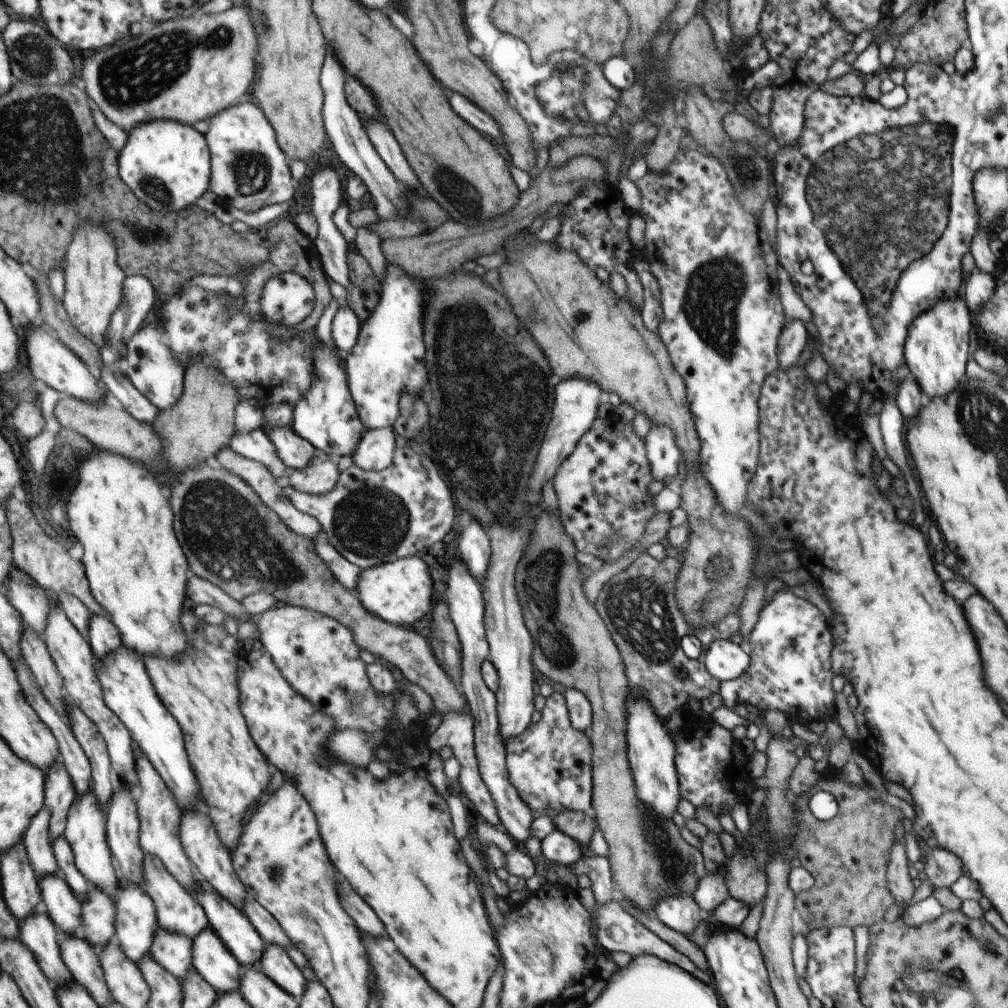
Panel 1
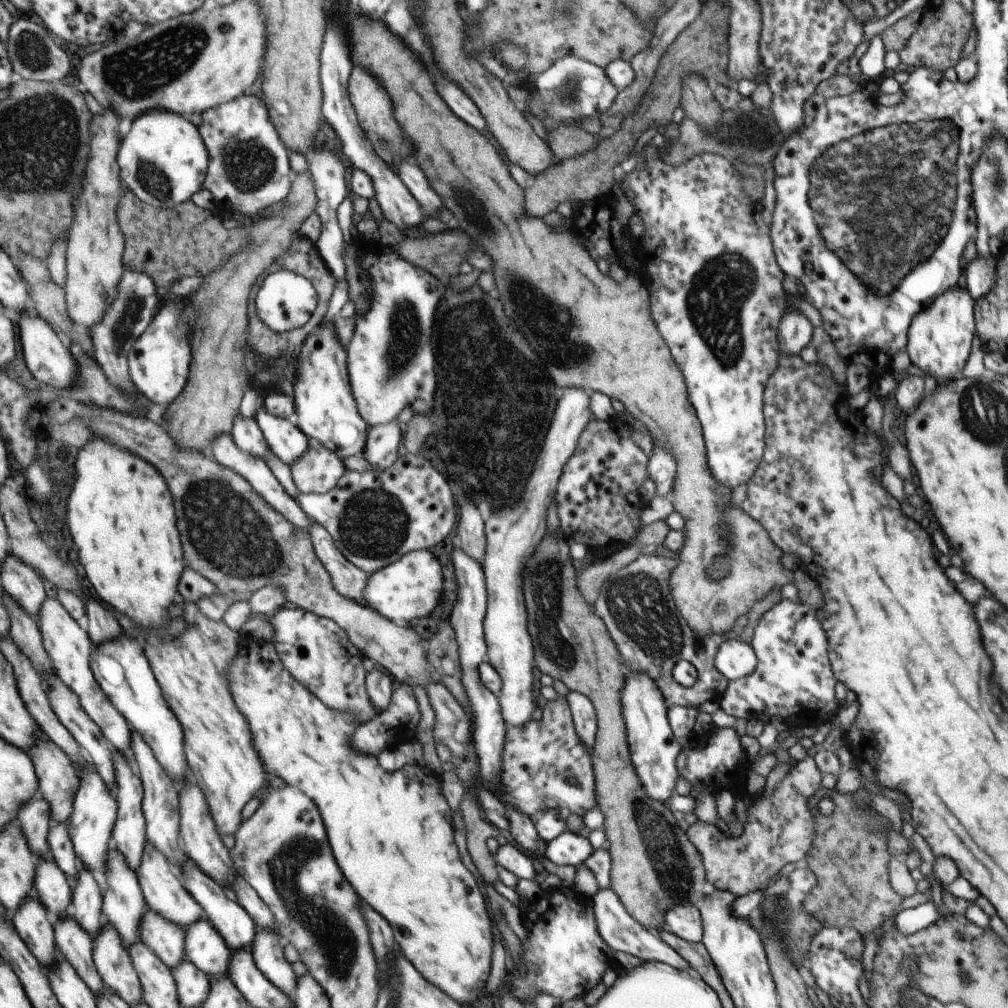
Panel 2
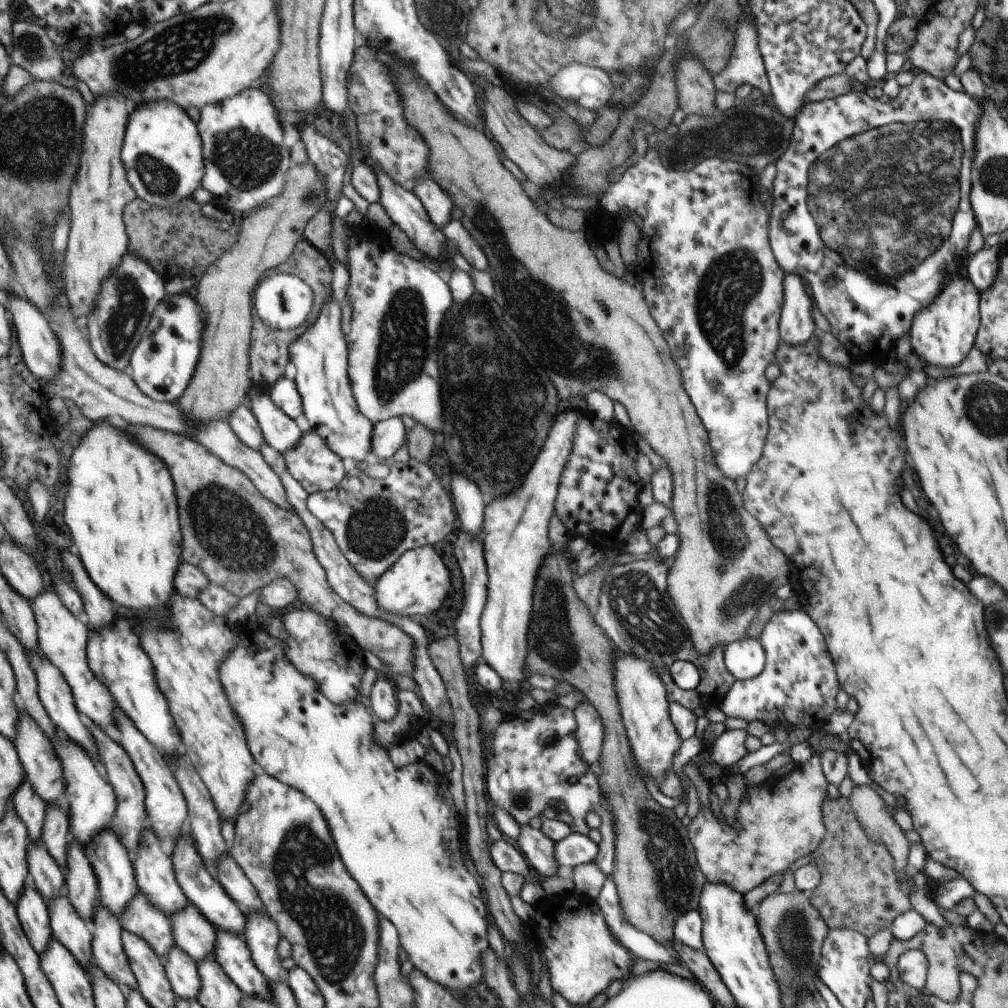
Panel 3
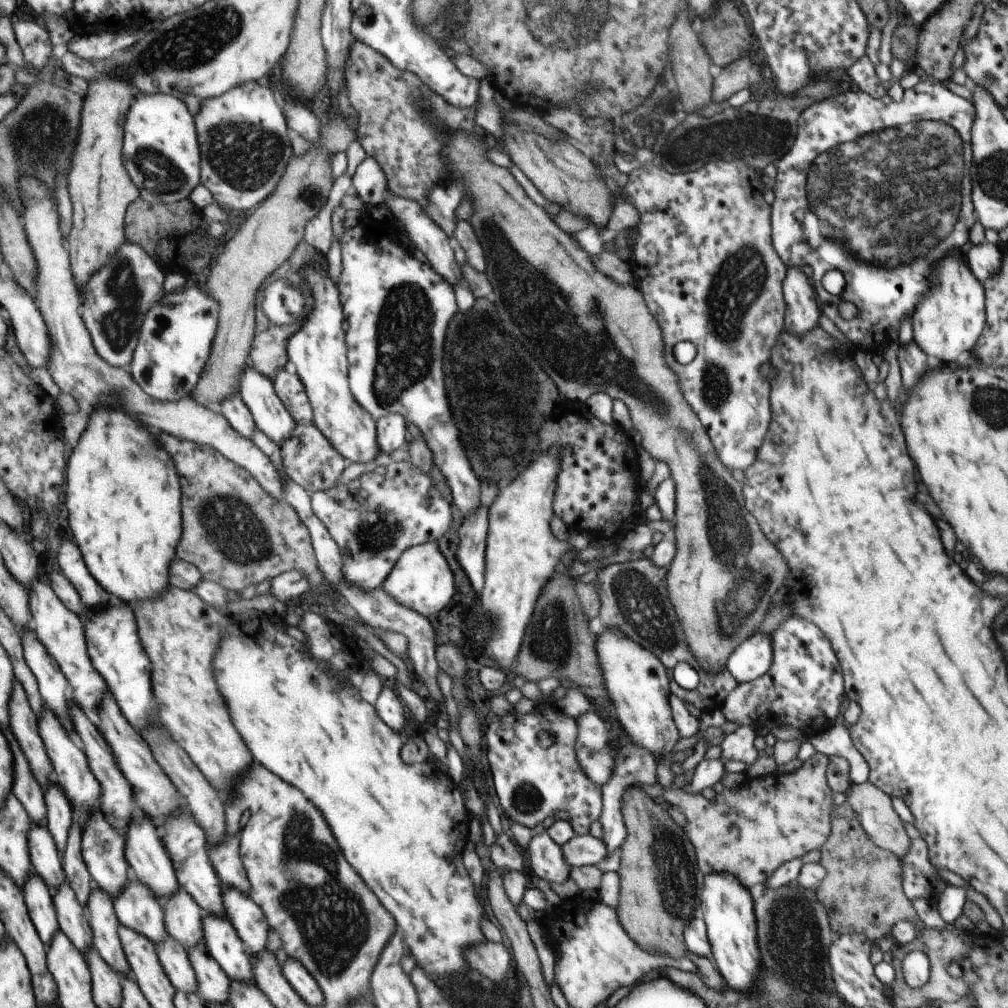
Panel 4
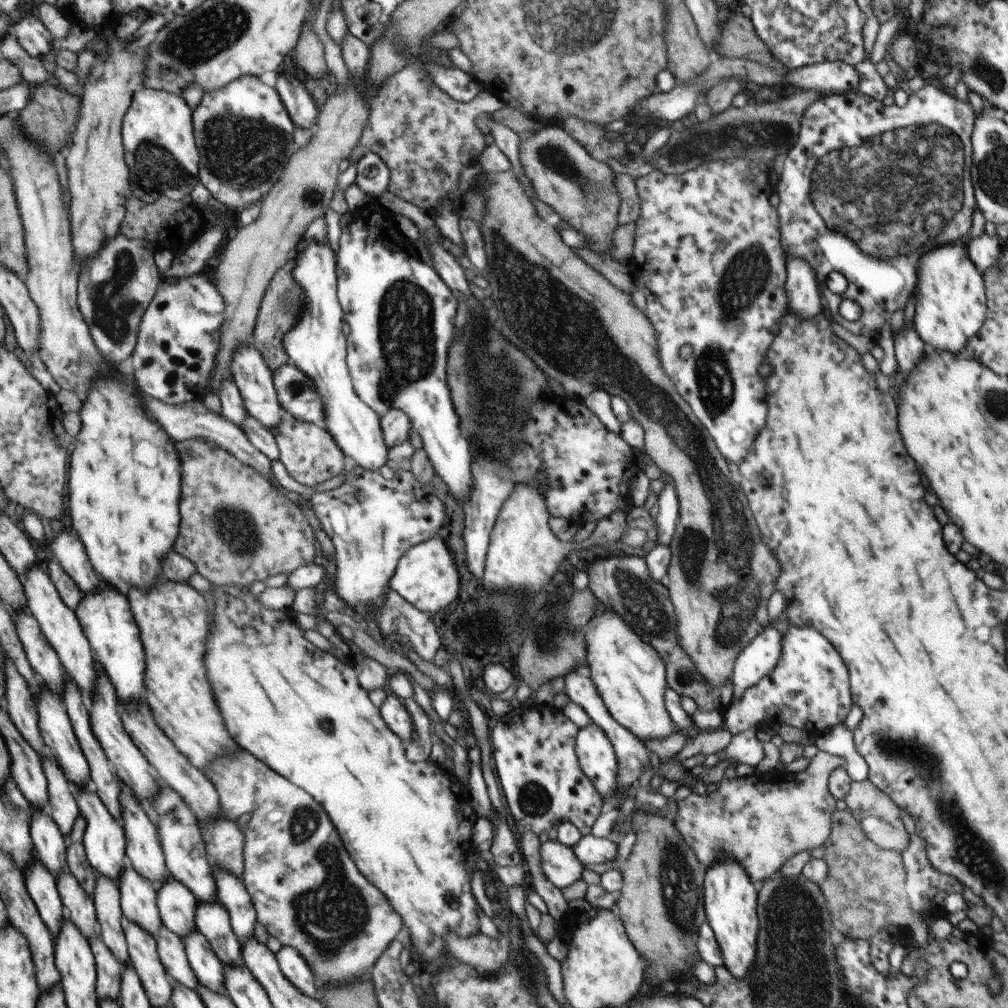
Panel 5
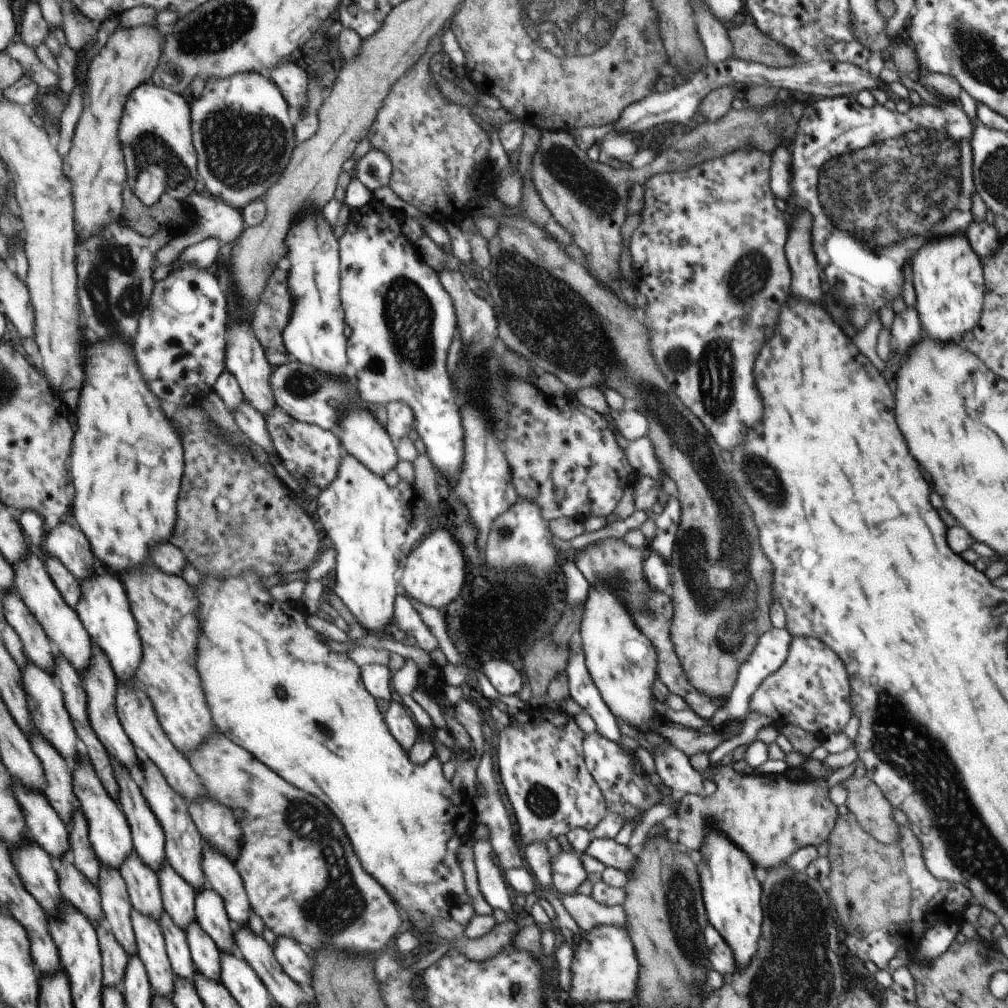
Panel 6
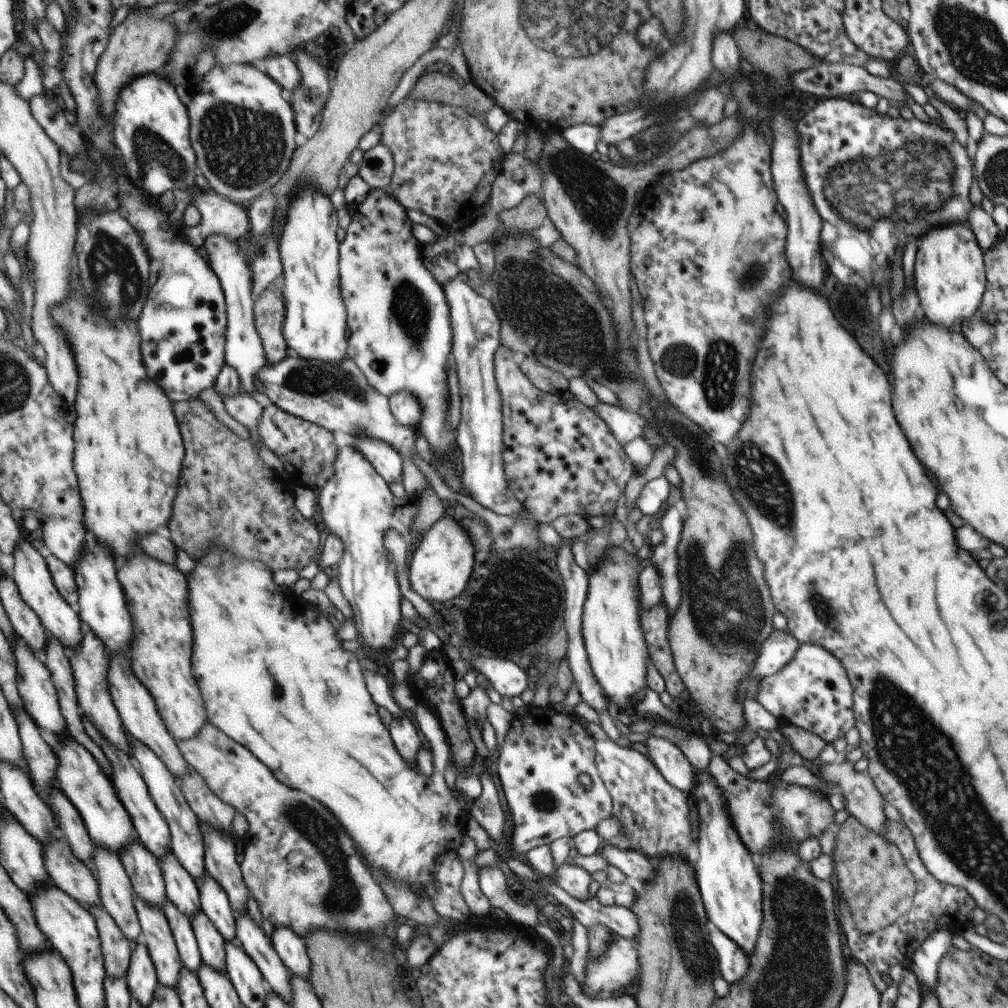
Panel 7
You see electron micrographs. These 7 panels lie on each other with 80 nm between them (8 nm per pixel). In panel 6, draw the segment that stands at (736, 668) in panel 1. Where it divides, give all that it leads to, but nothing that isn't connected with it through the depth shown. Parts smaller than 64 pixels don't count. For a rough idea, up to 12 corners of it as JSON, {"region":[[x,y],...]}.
{"region":[[769,628],[709,720],[718,732],[745,719],[760,684],[784,665],[792,635]]}

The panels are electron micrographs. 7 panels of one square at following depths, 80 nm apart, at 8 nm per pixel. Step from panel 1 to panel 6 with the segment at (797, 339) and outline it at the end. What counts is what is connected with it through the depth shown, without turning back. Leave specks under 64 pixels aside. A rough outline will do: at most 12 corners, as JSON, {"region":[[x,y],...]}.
{"region":[[801,210],[789,228],[792,292],[817,302],[819,272],[811,214]]}

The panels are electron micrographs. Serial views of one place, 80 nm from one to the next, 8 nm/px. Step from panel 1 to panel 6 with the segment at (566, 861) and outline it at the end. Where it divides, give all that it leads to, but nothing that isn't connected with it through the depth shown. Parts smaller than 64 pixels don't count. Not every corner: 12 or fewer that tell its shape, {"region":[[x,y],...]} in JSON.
{"region":[[592,838],[583,854],[625,874],[635,856],[612,839]]}

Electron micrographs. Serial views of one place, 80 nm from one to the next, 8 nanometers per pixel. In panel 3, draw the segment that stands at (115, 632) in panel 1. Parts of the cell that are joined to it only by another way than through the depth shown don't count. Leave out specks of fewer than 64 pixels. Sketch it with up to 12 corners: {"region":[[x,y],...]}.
{"region":[[81,557],[58,559],[84,598],[96,631],[116,621],[115,602],[93,582]]}

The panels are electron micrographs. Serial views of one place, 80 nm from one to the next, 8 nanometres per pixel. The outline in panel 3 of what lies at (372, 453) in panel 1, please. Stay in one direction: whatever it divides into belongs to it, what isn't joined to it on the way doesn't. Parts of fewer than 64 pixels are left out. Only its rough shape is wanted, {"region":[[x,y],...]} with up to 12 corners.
{"region":[[399,416],[378,422],[373,459],[388,458],[407,442]]}

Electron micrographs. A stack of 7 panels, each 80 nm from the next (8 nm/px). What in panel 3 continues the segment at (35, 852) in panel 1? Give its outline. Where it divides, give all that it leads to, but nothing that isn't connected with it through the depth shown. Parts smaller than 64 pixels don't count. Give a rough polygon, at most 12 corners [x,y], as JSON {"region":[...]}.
{"region":[[28,777],[13,802],[32,840],[41,840],[49,804]]}

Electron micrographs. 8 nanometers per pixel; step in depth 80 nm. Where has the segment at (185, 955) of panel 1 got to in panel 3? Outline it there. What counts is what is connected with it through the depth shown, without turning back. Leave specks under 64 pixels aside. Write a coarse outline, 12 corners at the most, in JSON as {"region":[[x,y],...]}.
{"region":[[141,890],[122,912],[125,929],[163,960],[177,946],[172,920]]}

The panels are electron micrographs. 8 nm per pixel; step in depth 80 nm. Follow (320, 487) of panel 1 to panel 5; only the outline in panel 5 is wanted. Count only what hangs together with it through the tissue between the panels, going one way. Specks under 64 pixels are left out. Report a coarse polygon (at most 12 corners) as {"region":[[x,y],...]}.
{"region":[[286,411],[280,461],[314,487],[348,469],[325,426]]}

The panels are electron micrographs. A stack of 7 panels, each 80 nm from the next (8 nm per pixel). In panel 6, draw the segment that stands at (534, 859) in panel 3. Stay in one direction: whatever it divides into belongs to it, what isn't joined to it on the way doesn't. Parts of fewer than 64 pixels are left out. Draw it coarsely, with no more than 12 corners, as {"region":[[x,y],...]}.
{"region":[[573,851],[551,858],[552,886],[575,895],[586,873]]}

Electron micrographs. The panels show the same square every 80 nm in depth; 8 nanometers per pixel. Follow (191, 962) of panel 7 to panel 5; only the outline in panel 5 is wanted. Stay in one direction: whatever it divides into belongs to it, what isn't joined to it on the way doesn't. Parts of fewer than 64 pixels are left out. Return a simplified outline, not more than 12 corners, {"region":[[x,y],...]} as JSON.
{"region":[[163,927],[156,940],[173,982],[197,991],[184,938]]}

